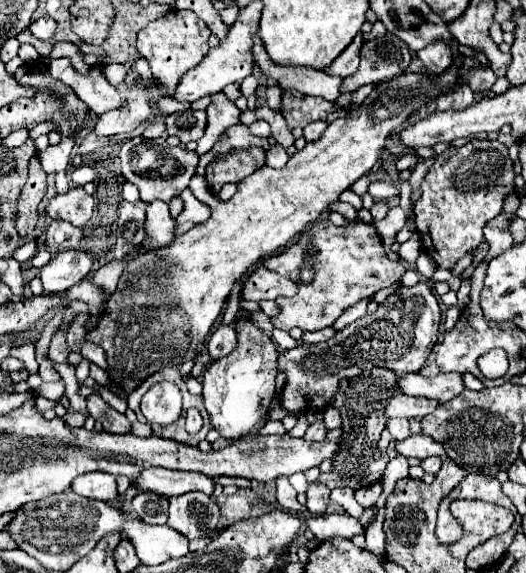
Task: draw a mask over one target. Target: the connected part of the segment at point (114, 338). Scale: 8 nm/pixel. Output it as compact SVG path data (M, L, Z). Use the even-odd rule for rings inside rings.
M464 58L464 66L452 64L448 72L440 76L424 76L424 74L402 74L394 80L386 80L378 84L378 88L352 112L346 114L346 118L338 118L332 122L320 140L308 142L302 150L298 150L284 168L274 170L270 166L262 166L252 176L244 178L238 184L238 192L230 200L218 200L213 193L209 192L205 176L195 174L189 188L198 200L210 206L212 216L206 222L196 224L192 230L180 234L174 238L170 246L148 250L144 254L138 254L126 264L126 272L122 272L122 280L118 282L116 292L110 296L102 320L96 330L88 332L86 338L94 344L102 346L108 356L110 364L110 376L124 388L124 394L130 394L136 386L142 384L144 378L154 374L156 370L162 370L166 366L180 366L190 358L196 358L198 352L204 346L204 338L208 338L212 324L216 322L222 304L226 302L232 284L242 278L258 260L268 258L280 248L286 248L294 238L312 222L320 218L320 214L332 204L338 202L338 196L348 190L358 178L368 174L368 170L378 162L380 152L386 144L386 138L394 132L400 132L408 116L428 104L430 100L438 98L446 90L454 90L456 82L464 80L470 84L474 92L488 92L490 86L496 82L496 74L490 68L482 68L480 62L472 58ZM168 266L168 272L162 274L162 268Z

